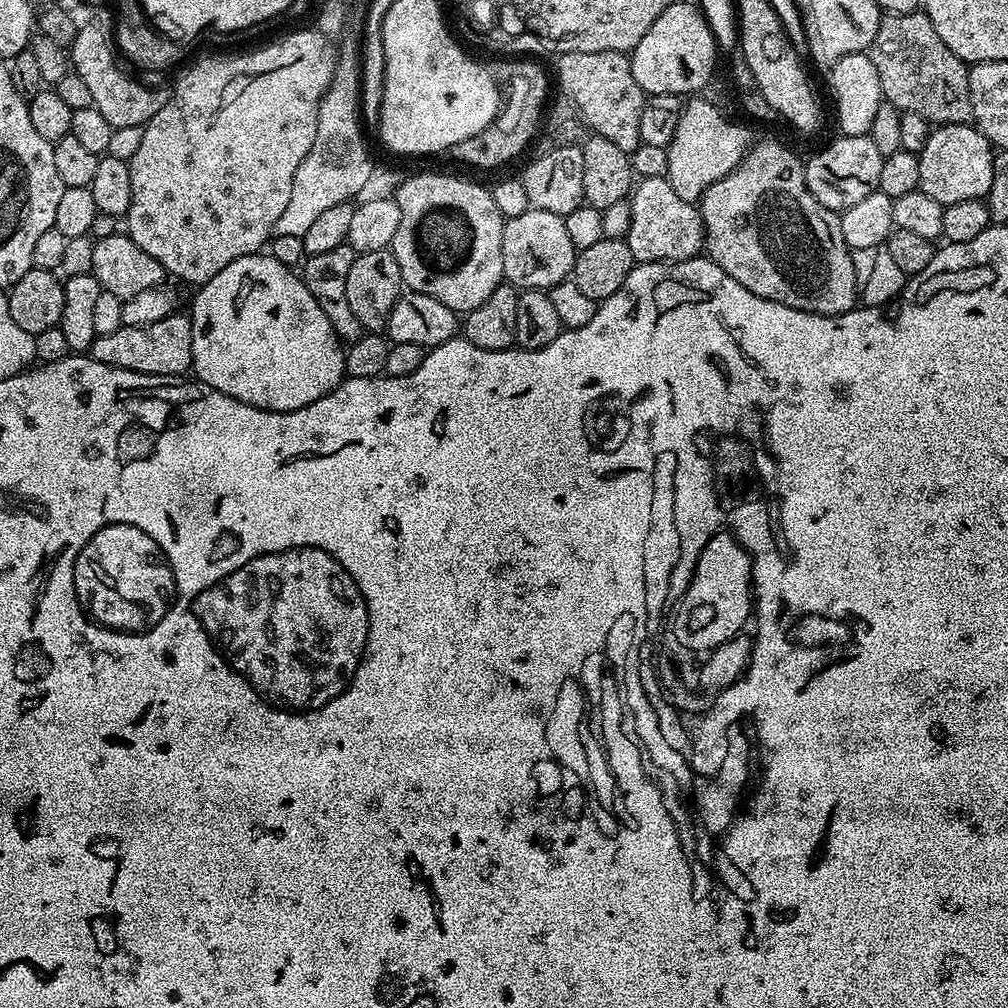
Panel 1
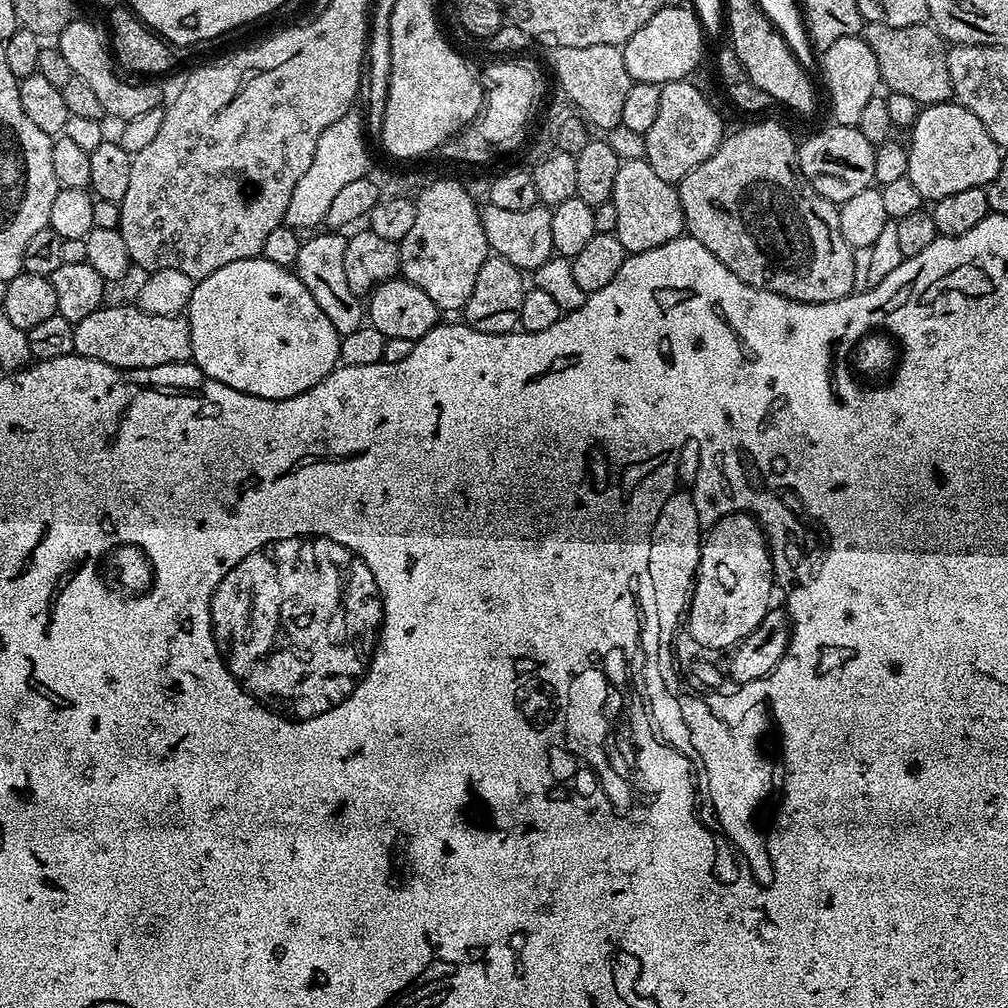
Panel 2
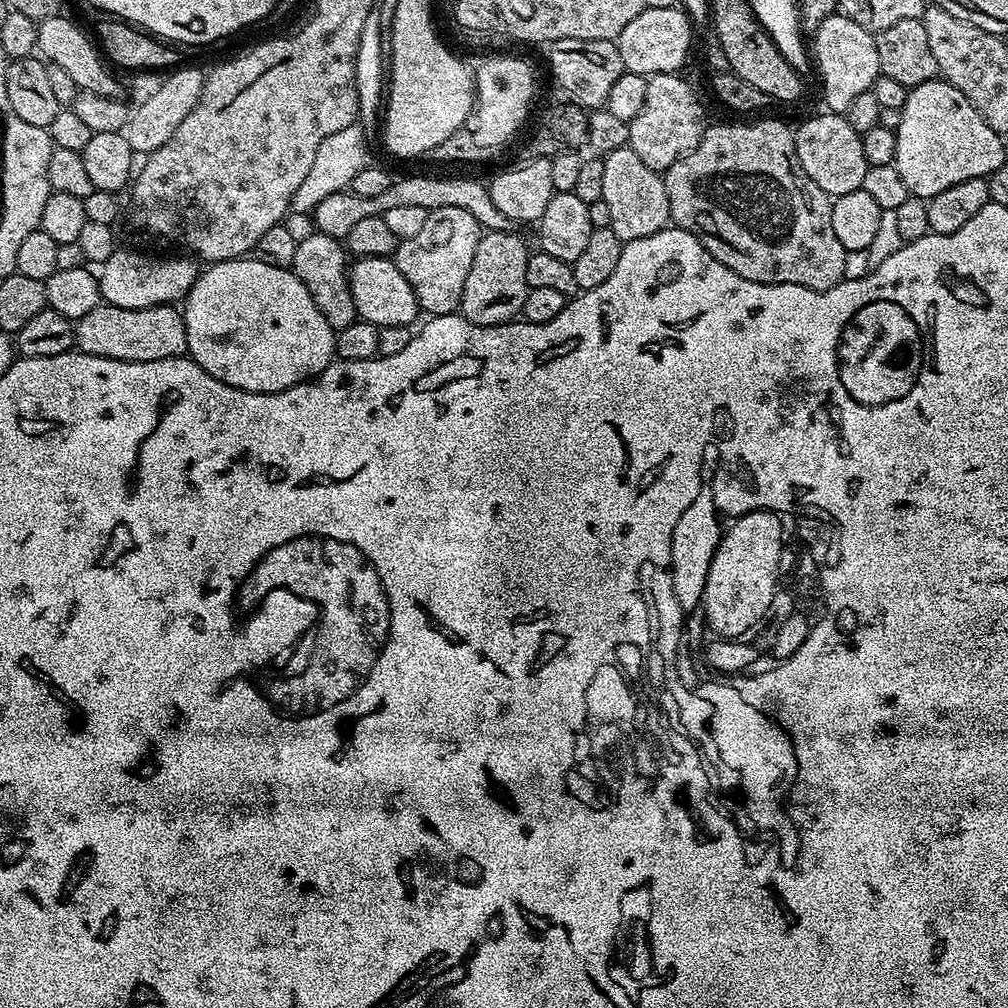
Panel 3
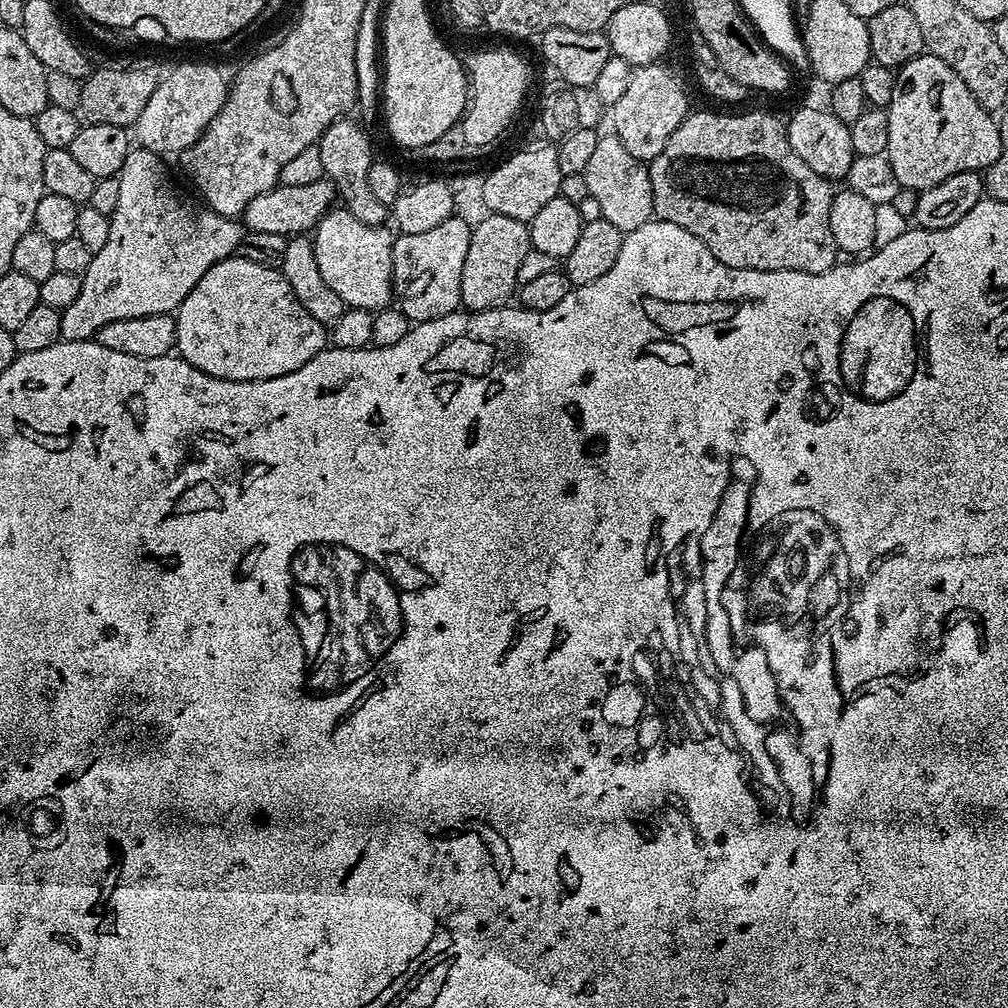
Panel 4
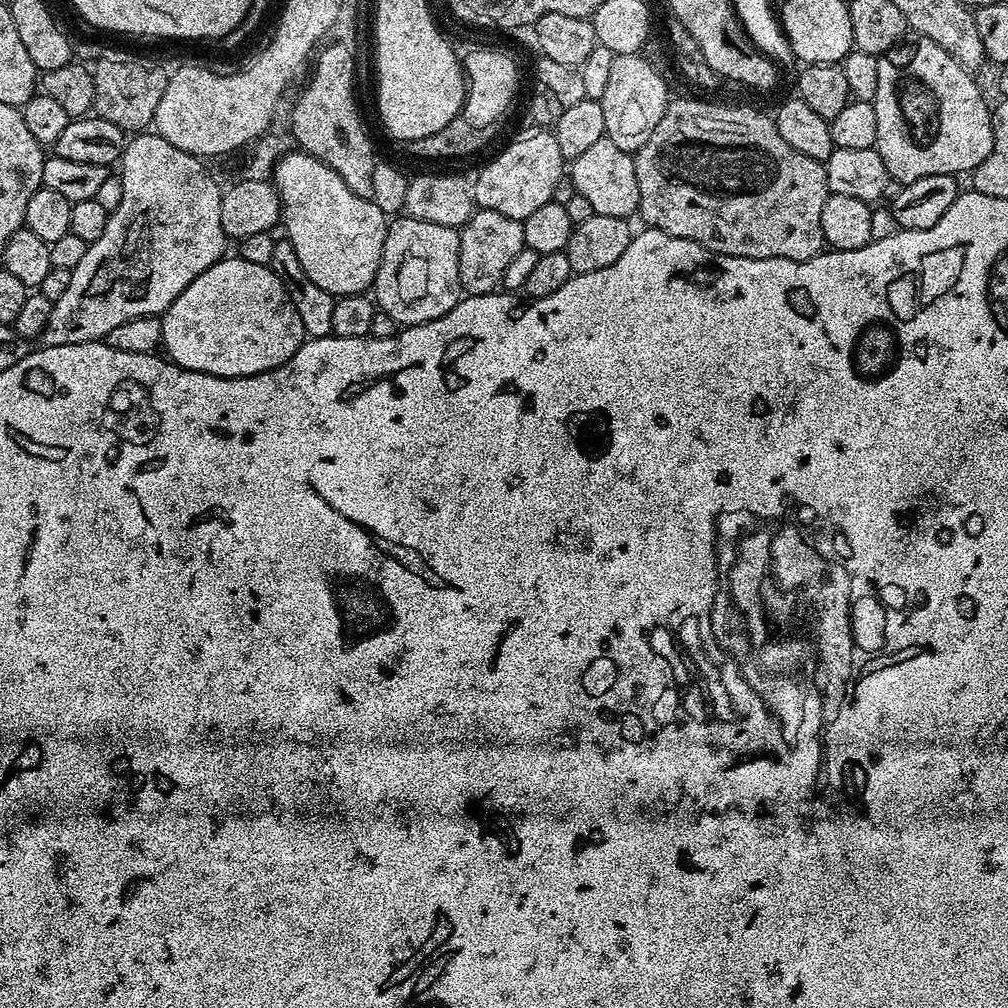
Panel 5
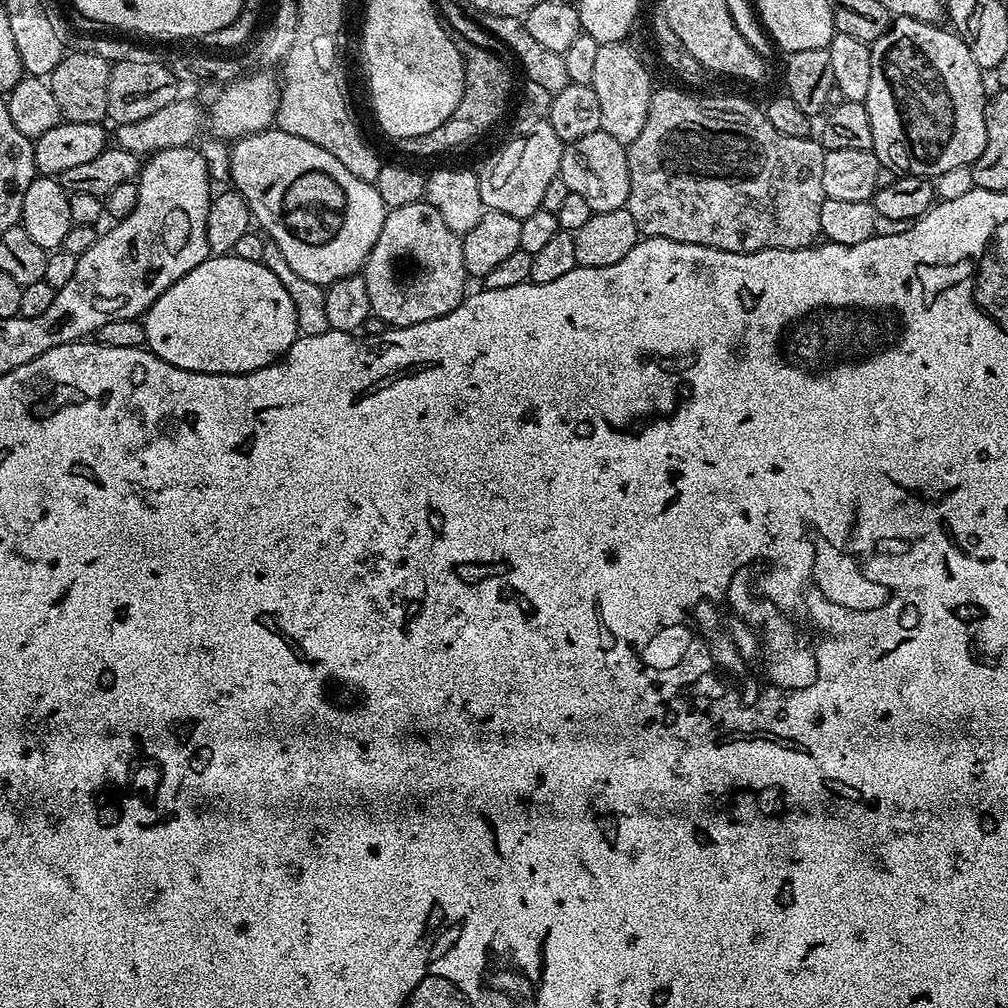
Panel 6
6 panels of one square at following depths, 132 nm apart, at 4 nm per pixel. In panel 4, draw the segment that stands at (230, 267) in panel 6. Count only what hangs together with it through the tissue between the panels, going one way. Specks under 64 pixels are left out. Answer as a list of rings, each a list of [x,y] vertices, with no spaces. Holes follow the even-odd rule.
[[[237,254],[206,270],[197,285],[186,294],[175,317],[175,351],[178,355],[207,376],[223,380],[278,378],[306,366],[310,358],[326,347],[325,325],[306,314],[298,298],[294,298],[294,290],[290,290],[290,282],[286,282],[284,273],[279,268],[267,268]]]

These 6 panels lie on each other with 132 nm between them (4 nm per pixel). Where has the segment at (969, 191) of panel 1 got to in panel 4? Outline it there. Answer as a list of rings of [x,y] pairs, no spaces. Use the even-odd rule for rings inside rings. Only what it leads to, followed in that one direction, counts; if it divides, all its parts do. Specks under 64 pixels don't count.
[[[921,54],[895,69],[895,74],[894,90],[886,109],[889,126],[886,155],[890,166],[894,166],[894,178],[898,178],[901,188],[923,190],[938,186],[938,182],[946,182],[946,178],[954,174],[980,172],[996,161],[1002,146],[999,123],[993,113],[982,107],[970,90],[966,90],[966,82],[962,82],[942,58]]]

